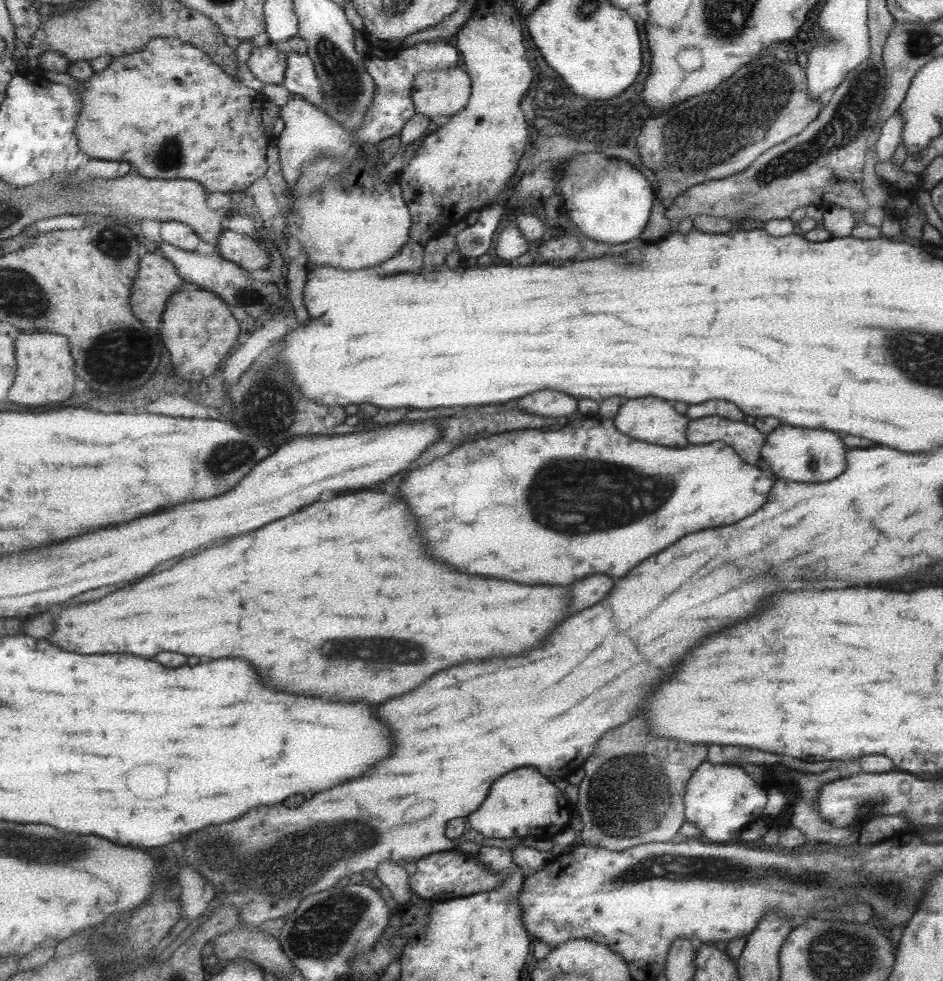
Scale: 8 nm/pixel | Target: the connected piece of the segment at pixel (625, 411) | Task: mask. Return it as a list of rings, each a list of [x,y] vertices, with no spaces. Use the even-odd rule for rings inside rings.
[[[634,398],[627,399],[623,403],[619,412],[612,421],[621,434],[628,435],[629,438],[640,439],[647,443],[653,443],[659,446],[675,447],[687,446],[689,444],[687,437],[688,422],[687,416],[677,413],[672,402],[660,400],[660,398]]]

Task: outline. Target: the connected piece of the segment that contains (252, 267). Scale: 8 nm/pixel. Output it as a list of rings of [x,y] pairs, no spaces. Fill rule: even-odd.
[[[225,230],[220,243],[216,247],[217,252],[226,259],[236,262],[248,271],[264,270],[271,266],[273,258],[267,252],[267,246],[262,241],[257,241],[250,235],[239,234],[232,230]]]

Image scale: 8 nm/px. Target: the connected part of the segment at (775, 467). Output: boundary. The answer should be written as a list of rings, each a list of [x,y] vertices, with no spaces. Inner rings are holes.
[[[783,423],[765,435],[760,457],[767,462],[768,470],[777,479],[816,483],[833,480],[845,470],[846,452],[847,448],[840,434],[823,429],[797,428]]]

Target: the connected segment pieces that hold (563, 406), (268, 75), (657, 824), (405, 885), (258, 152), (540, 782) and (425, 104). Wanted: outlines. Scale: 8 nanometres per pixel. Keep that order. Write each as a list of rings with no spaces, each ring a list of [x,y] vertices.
[[[543,390],[537,394],[527,394],[519,400],[519,408],[541,416],[576,416],[578,399],[563,392]]]
[[[274,43],[256,47],[248,60],[249,68],[265,84],[284,84],[288,69],[288,55]]]
[[[633,718],[625,722],[625,726],[609,730],[609,734],[597,742],[597,750],[593,750],[593,754],[584,762],[585,778],[581,778],[577,786],[579,798],[574,806],[583,827],[577,833],[576,841],[583,846],[619,852],[645,843],[673,843],[680,839],[681,826],[685,826],[688,821],[685,818],[685,789],[688,788],[689,777],[705,760],[706,754],[706,744],[685,744],[677,740],[655,738],[648,731],[643,718]]]
[[[384,860],[375,872],[379,878],[379,883],[388,888],[398,904],[403,906],[403,904],[410,902],[409,874],[403,864]]]
[[[156,38],[144,47],[141,52],[127,54],[120,57],[114,57],[111,66],[103,72],[95,73],[87,84],[78,84],[76,78],[68,73],[60,73],[50,70],[45,70],[45,76],[57,84],[65,84],[70,87],[77,87],[84,94],[84,107],[80,112],[80,117],[77,121],[76,136],[79,140],[80,147],[84,150],[89,158],[109,162],[127,162],[135,167],[135,170],[145,178],[173,180],[185,179],[186,181],[193,180],[200,182],[208,191],[208,193],[220,192],[243,192],[248,190],[254,182],[265,176],[265,172],[269,170],[268,150],[271,140],[267,137],[264,126],[263,111],[267,96],[255,90],[253,87],[245,86],[236,77],[227,74],[218,64],[213,62],[204,50],[197,48],[190,42],[185,42],[180,38]]]
[[[521,768],[509,774],[503,774],[497,782],[493,782],[493,790],[489,790],[489,798],[481,810],[475,810],[467,816],[469,826],[481,833],[485,838],[511,838],[511,836],[532,836],[533,838],[551,838],[563,826],[568,826],[572,805],[563,800],[561,792],[553,788],[547,778],[543,778],[535,768]]]
[[[459,67],[421,72],[415,78],[411,97],[415,112],[429,119],[460,113],[469,98],[467,72]]]

